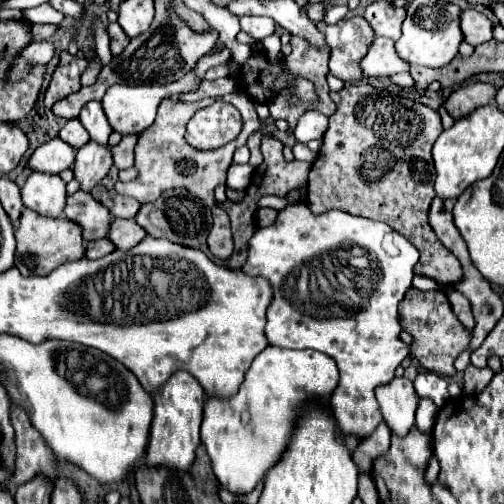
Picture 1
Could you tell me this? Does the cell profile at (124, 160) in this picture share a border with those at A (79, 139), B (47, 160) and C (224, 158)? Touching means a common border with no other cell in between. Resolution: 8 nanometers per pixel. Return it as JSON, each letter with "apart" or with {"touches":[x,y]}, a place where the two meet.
{"A":"apart","B":"apart","C":{"touches":[134,149]}}

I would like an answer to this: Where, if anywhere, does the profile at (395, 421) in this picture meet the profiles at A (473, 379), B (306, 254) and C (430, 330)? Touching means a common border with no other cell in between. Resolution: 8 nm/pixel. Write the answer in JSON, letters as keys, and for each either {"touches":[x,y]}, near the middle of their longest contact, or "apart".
{"A":"apart","B":{"touches":[376,398]},"C":"apart"}

